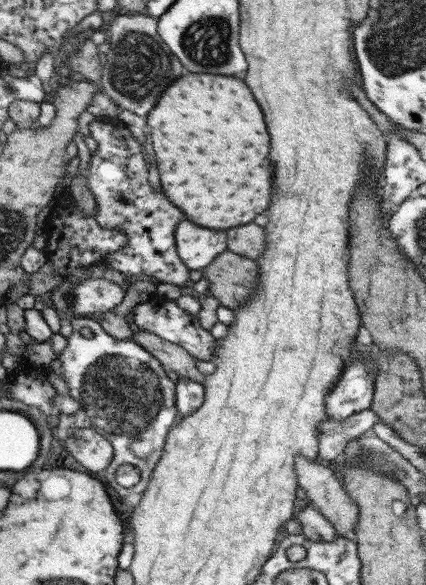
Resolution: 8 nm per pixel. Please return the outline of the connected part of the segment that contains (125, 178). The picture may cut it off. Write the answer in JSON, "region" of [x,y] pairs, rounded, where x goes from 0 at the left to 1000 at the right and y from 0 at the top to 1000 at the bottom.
{"region":[[[228,202],[209,212],[214,234],[230,244],[228,256],[218,262],[204,292],[204,316],[223,335],[230,381],[244,391],[284,391],[300,403],[298,421],[277,427],[261,438],[256,451],[279,465],[296,470],[352,470],[378,484],[425,489],[441,480],[444,458],[418,438],[418,426],[411,422],[411,388],[432,368],[376,330],[362,330],[343,306],[343,279],[329,255],[329,244],[315,238],[308,221],[275,202]]]}

